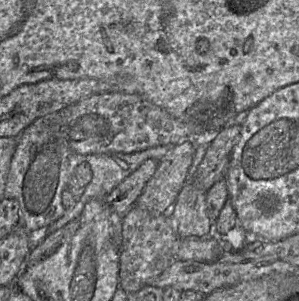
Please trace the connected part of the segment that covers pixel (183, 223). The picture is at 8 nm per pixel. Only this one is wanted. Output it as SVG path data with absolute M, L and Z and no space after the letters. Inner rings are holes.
M185 182L172 205L172 219L178 238L206 237L213 234L213 223L206 213L206 192L197 189L191 182Z

